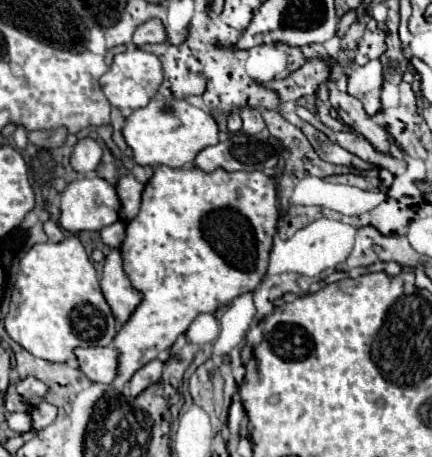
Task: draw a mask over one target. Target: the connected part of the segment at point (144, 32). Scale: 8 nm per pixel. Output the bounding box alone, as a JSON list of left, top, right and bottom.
[134,18,168,46]

